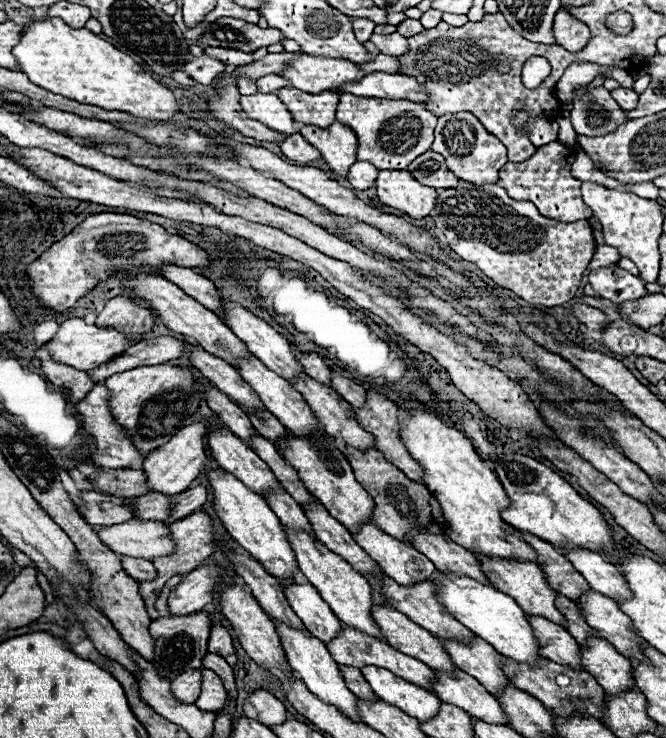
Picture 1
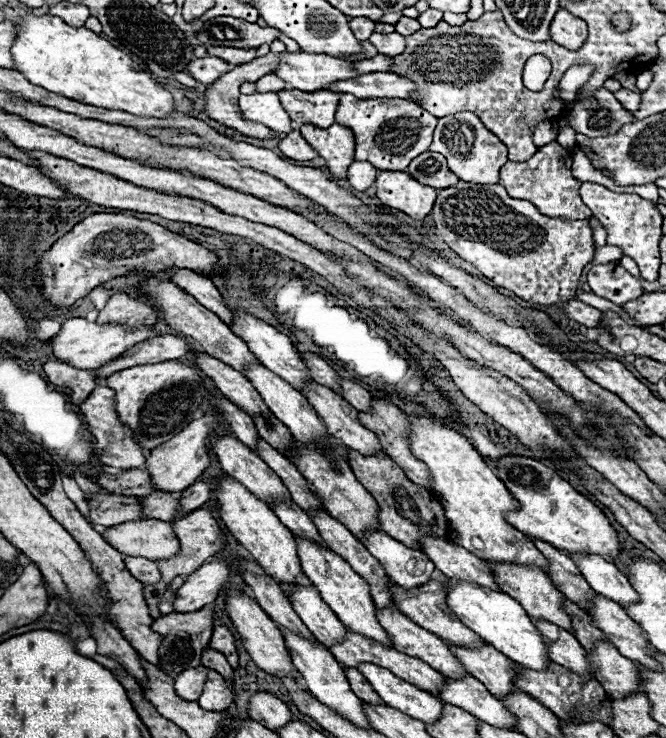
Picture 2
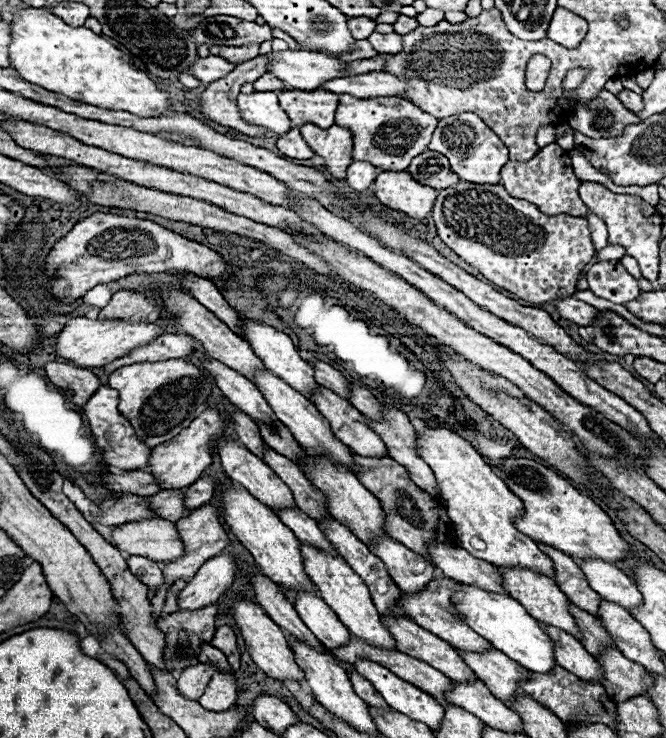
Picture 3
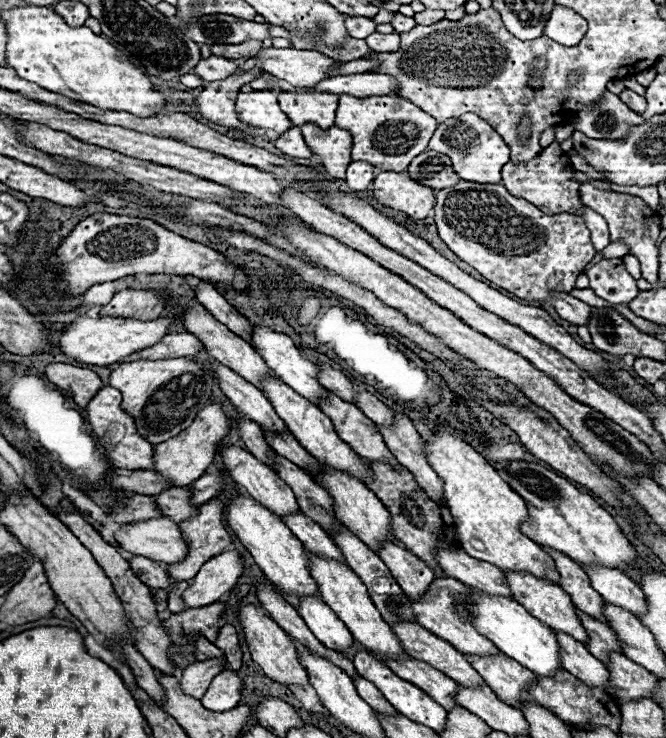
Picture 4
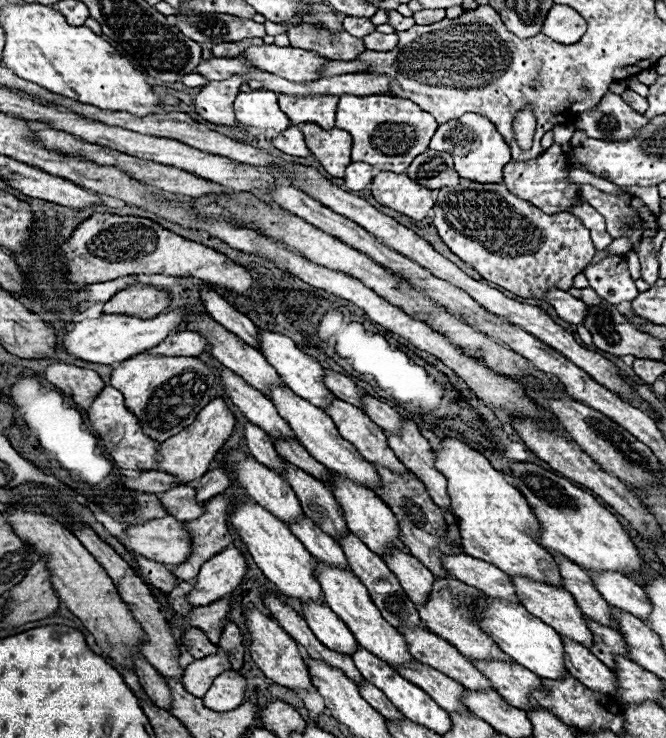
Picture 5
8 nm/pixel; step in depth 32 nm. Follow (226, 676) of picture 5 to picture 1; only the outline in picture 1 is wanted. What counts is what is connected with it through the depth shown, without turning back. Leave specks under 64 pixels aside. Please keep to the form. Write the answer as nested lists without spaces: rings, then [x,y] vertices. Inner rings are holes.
[[[204,670],[204,680],[202,680],[202,694],[196,700],[196,706],[206,712],[216,712],[224,708],[228,702],[228,692],[220,680],[220,676],[212,670]]]

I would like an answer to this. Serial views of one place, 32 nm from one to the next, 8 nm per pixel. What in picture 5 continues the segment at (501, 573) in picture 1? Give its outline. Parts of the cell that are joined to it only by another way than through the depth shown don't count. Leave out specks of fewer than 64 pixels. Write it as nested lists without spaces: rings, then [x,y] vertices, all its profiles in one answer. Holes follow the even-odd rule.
[[[512,578],[512,582],[516,586],[516,594],[520,596],[520,602],[524,604],[524,608],[528,608],[528,612],[538,616],[546,624],[552,624],[552,628],[556,628],[556,632],[560,632],[562,636],[582,644],[584,648],[592,648],[594,636],[586,624],[584,612],[578,608],[578,604],[570,592],[566,592],[562,588],[552,588],[546,584],[536,584],[534,580],[528,580],[528,578]]]

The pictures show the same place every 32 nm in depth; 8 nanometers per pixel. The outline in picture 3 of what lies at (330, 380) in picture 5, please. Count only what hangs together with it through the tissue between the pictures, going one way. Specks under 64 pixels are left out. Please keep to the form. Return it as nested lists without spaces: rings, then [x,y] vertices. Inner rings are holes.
[[[314,360],[312,366],[314,366],[314,370],[316,370],[314,378],[316,378],[316,382],[318,382],[320,386],[330,388],[332,392],[336,392],[336,394],[342,396],[344,400],[348,400],[348,394],[350,394],[350,390],[348,390],[348,380],[346,380],[338,370],[334,370],[330,364],[320,362],[320,360]]]

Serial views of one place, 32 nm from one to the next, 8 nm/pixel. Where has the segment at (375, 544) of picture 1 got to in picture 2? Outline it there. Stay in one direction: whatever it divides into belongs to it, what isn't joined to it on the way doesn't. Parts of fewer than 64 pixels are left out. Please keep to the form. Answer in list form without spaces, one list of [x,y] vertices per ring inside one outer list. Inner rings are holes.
[[[368,532],[360,542],[370,550],[374,558],[382,562],[390,580],[404,590],[414,590],[426,584],[434,572],[434,564],[422,552],[392,540],[388,534]]]

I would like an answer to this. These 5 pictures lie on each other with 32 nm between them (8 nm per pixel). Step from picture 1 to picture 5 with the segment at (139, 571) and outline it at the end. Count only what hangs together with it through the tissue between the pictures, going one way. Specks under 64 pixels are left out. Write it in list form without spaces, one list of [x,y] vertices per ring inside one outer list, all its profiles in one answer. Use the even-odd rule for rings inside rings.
[[[136,558],[136,564],[140,568],[140,574],[144,578],[150,580],[150,584],[154,584],[156,588],[160,588],[162,592],[172,592],[172,588],[176,588],[176,584],[180,582],[164,564],[148,560],[148,558]]]

